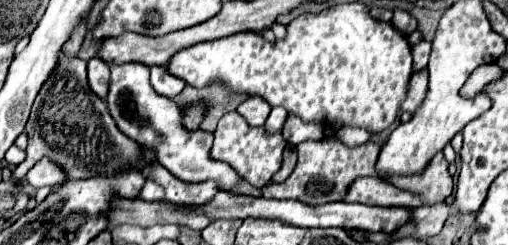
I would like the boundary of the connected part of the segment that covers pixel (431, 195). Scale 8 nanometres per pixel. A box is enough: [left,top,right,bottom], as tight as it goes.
[390,152,454,204]

